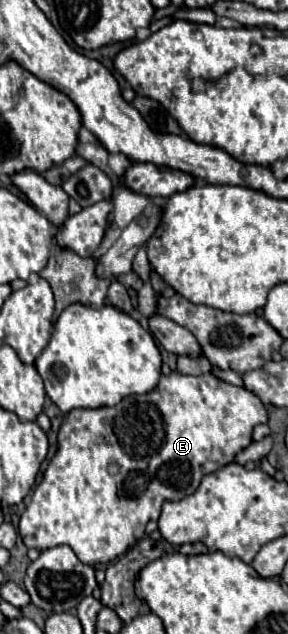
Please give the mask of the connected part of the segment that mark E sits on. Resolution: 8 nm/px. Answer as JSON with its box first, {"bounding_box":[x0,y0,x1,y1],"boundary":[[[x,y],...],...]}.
{"bounding_box":[19,373,267,567],"boundary":[[[171,373],[169,377],[163,375],[157,389],[147,393],[147,395],[129,395],[115,407],[103,407],[103,409],[95,409],[95,411],[93,409],[73,409],[59,427],[57,451],[55,451],[53,459],[49,461],[49,465],[43,473],[43,481],[35,487],[33,499],[27,505],[27,509],[19,521],[19,533],[23,537],[23,543],[27,547],[37,547],[41,551],[45,551],[49,547],[57,547],[57,545],[69,545],[75,551],[75,555],[91,567],[95,567],[99,563],[113,563],[117,557],[121,557],[131,545],[135,545],[145,535],[147,521],[151,521],[151,519],[157,521],[163,501],[179,501],[179,499],[195,493],[201,477],[225,467],[227,463],[231,463],[233,457],[251,443],[253,427],[259,423],[265,423],[265,421],[267,421],[267,411],[265,411],[265,405],[261,403],[261,399],[257,395],[253,395],[251,391],[247,391],[243,387],[225,383],[211,373],[197,375],[197,377],[179,375],[179,373]]]}

